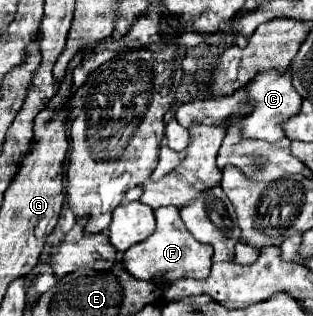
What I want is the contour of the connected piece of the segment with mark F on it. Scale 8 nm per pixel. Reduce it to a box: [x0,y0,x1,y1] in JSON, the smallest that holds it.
[123,206,213,282]

